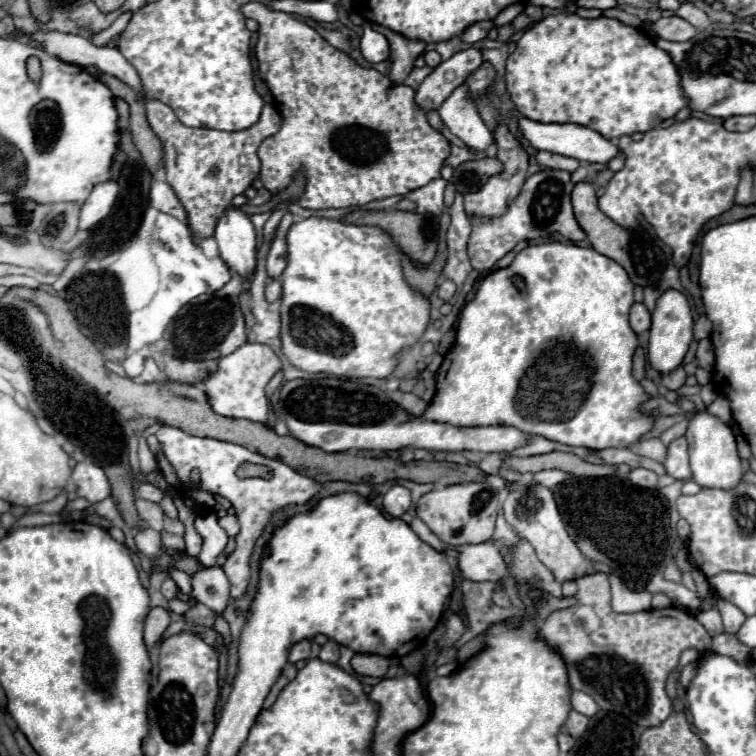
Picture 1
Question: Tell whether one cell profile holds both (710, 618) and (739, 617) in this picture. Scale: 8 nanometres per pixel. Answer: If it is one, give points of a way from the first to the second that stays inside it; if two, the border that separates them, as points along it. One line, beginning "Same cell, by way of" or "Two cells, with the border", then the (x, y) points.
Two cells, with the border (715, 606), (718, 608), (718, 611), (720, 611), (720, 613), (722, 614), (725, 632)

